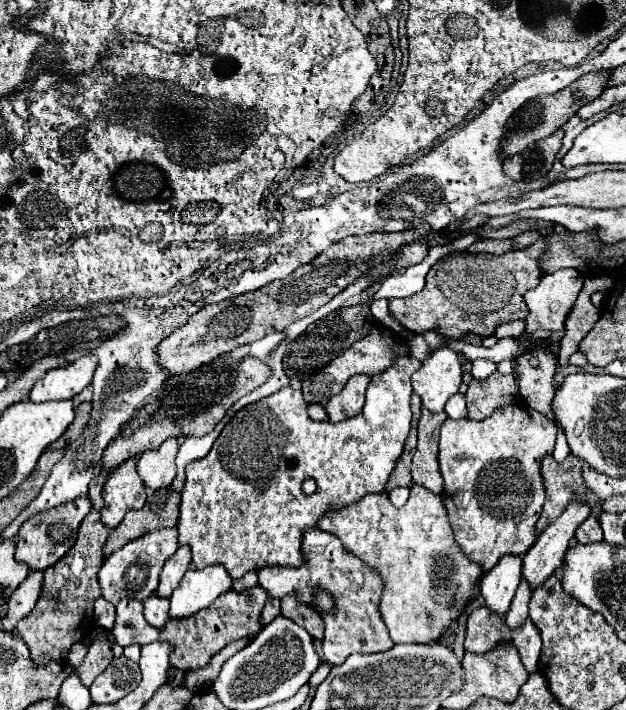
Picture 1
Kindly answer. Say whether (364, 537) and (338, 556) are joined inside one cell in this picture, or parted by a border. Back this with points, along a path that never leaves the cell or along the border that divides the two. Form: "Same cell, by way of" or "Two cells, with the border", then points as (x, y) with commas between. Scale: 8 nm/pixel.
Two cells, with the border (316, 527), (340, 538), (349, 552), (356, 554), (365, 564), (377, 570), (382, 576), (384, 590), (380, 601), (380, 611), (385, 621)

